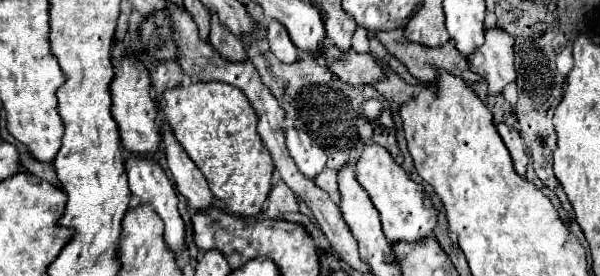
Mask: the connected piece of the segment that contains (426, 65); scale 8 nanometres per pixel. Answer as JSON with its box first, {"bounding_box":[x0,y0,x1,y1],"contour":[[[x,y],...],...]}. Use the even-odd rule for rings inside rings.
{"bounding_box":[377,29,481,85],"contour":[[[403,29],[377,33],[377,39],[389,49],[391,55],[403,61],[411,71],[411,75],[415,75],[419,81],[429,83],[437,79],[439,69],[467,81],[469,85],[481,81],[477,73],[469,71],[467,59],[461,57],[461,53],[457,53],[453,39],[445,47],[425,47],[425,45],[407,41],[403,35]]]}

